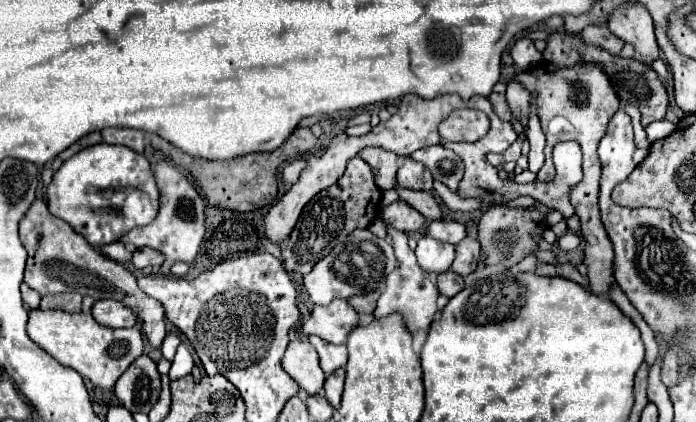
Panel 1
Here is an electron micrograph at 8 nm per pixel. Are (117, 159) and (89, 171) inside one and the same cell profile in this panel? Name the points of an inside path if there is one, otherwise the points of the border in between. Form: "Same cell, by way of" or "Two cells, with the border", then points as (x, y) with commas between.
Same cell, by way of (104, 165)

